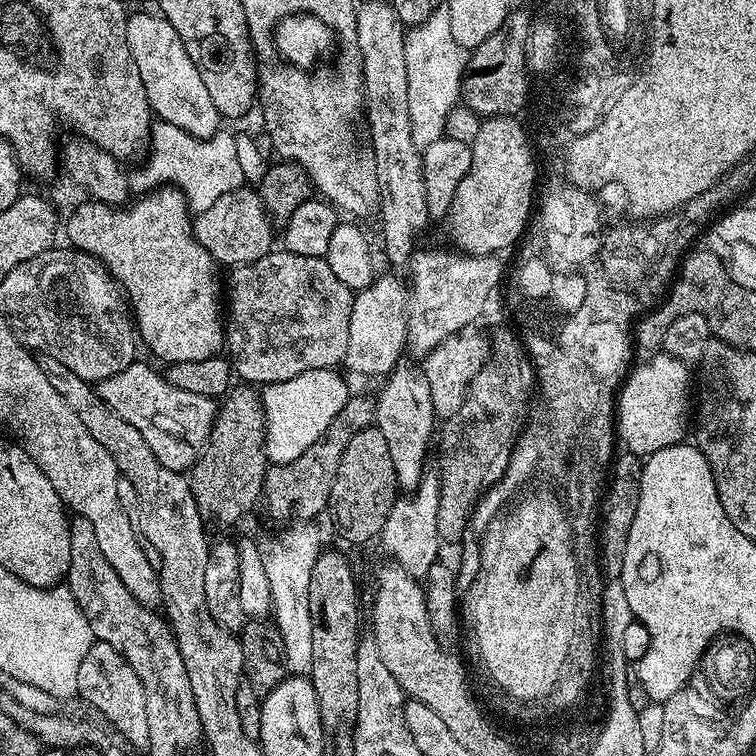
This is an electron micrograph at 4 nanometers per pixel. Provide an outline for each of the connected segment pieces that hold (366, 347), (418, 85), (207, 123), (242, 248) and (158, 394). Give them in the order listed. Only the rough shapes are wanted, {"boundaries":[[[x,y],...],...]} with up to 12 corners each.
{"boundaries":[[[422,250],[352,299],[344,364],[383,377],[475,325],[499,257]],[[437,10],[405,38],[410,130],[424,149],[461,103],[469,53]],[[133,11],[126,42],[163,123],[222,128],[198,66],[163,16]],[[238,188],[192,220],[217,265],[274,248],[259,191]],[[143,362],[95,390],[154,458],[191,469],[216,421],[213,397]]]}

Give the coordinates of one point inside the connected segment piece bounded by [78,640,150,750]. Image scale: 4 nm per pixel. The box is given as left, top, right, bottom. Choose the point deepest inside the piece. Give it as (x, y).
(105, 678)

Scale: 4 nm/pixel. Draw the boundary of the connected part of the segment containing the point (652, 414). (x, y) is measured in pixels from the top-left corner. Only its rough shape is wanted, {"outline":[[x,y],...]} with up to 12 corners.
{"outline":[[656,354],[618,393],[618,436],[641,458],[690,432],[689,365]]}

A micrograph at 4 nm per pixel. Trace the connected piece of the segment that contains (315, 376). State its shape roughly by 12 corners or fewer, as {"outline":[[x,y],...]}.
{"outline":[[336,368],[263,389],[269,465],[294,462],[350,395]]}

